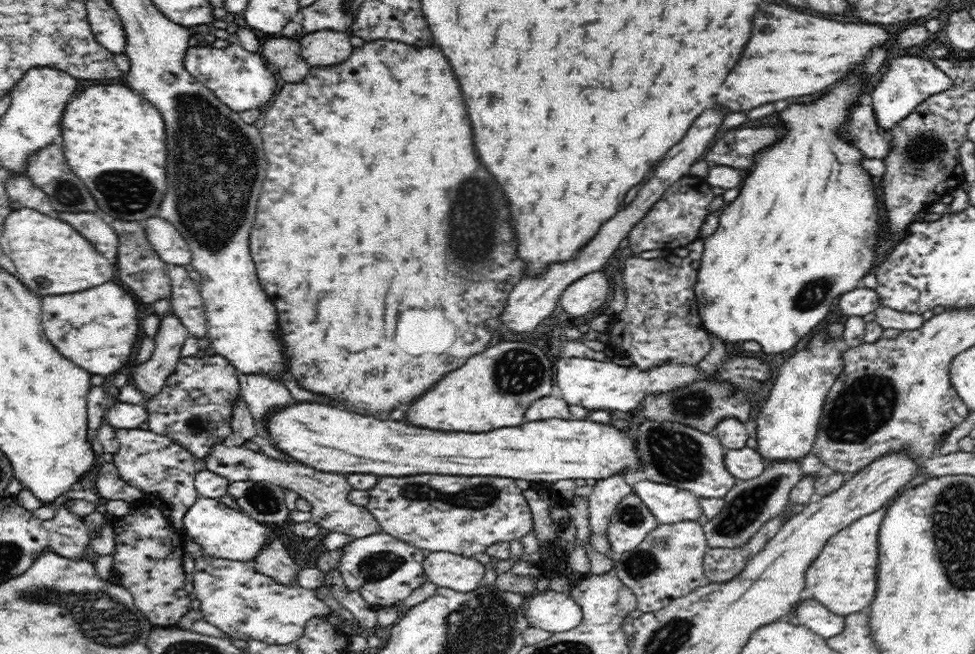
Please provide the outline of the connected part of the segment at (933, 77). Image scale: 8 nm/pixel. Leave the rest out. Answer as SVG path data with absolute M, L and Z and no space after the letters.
M902 56L892 60L888 72L882 82L872 92L872 103L878 129L884 133L890 132L903 118L915 112L916 108L930 96L948 90L952 86L951 79L939 70L931 60L918 56Z

